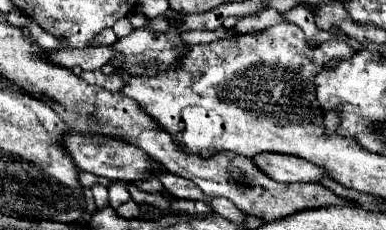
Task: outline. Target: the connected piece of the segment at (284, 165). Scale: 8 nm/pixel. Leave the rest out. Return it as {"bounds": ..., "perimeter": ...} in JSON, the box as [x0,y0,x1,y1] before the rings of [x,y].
{"bounds":[251,153,327,183],"perimeter":[[[259,153],[251,159],[257,169],[261,169],[267,177],[279,183],[317,183],[321,177],[327,177],[321,169],[297,159],[285,157],[279,153]]]}

